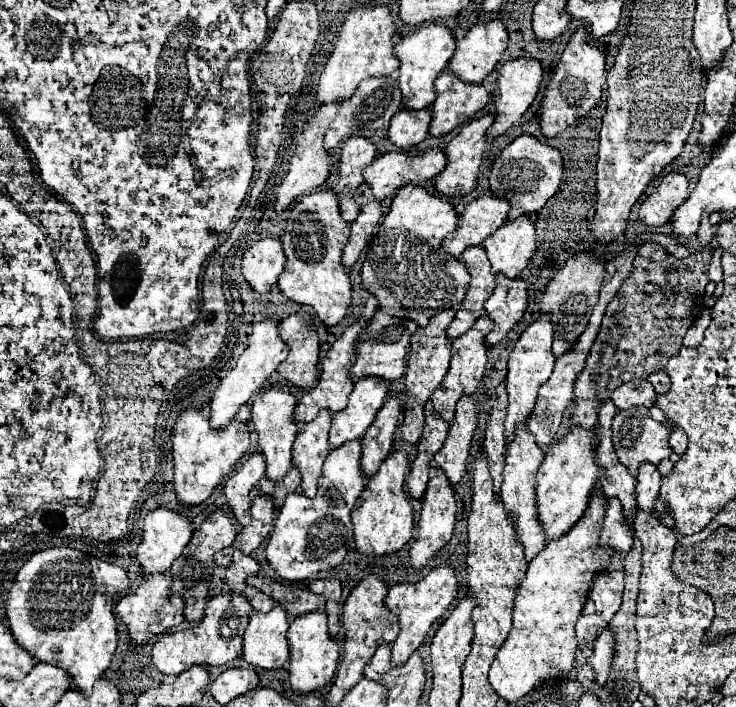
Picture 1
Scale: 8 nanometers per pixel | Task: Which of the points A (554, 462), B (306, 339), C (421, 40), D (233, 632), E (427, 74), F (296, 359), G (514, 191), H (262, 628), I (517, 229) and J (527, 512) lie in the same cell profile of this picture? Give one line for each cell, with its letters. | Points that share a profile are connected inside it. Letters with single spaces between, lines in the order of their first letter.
A
B F
C E
D
G
H
I
J

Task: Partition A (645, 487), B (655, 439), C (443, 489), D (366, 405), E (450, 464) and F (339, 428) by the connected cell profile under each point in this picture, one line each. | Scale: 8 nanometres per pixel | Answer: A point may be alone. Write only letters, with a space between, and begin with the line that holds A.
A
B
C
D F
E

